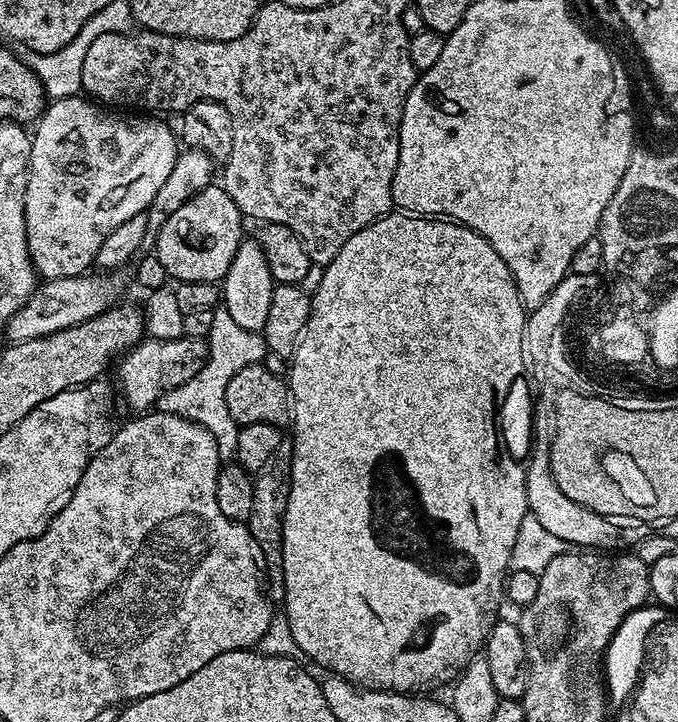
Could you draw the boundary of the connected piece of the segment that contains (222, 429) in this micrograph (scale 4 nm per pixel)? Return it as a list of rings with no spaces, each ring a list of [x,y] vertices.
[[[223,306],[212,309],[212,321],[206,337],[208,342],[208,360],[190,378],[190,382],[182,382],[182,386],[170,388],[161,395],[158,401],[159,411],[193,420],[202,426],[214,438],[218,446],[221,461],[228,462],[235,457],[238,446],[240,428],[234,418],[230,418],[230,410],[226,410],[226,386],[230,386],[230,378],[238,374],[238,370],[246,370],[246,366],[259,364],[268,355],[268,344],[260,332],[243,329],[234,322],[233,315]]]

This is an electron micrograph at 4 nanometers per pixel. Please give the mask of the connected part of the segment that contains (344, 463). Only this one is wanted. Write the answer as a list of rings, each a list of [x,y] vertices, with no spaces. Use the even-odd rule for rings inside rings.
[[[389,214],[380,220],[375,220],[370,226],[358,230],[342,250],[323,269],[320,276],[320,285],[316,292],[311,293],[312,309],[310,318],[304,327],[304,334],[296,345],[295,352],[290,357],[290,371],[286,376],[289,392],[292,393],[292,418],[290,421],[290,437],[293,442],[292,473],[289,480],[288,505],[284,512],[284,545],[282,546],[282,565],[285,567],[285,592],[282,599],[283,615],[288,618],[288,625],[294,634],[294,642],[298,642],[301,653],[310,656],[314,661],[328,668],[329,673],[341,676],[351,684],[358,684],[362,688],[373,688],[383,692],[403,692],[405,694],[428,694],[431,688],[440,688],[451,685],[456,677],[463,672],[475,656],[481,655],[483,646],[488,641],[490,630],[498,623],[496,616],[500,612],[500,603],[506,600],[506,577],[510,571],[511,550],[514,548],[518,528],[525,515],[529,513],[526,502],[526,478],[520,480],[522,464],[516,468],[508,456],[504,456],[505,447],[500,447],[500,436],[496,436],[496,404],[500,404],[500,396],[508,389],[508,380],[520,372],[520,359],[525,357],[522,350],[524,341],[524,326],[526,323],[526,309],[524,303],[518,298],[518,290],[506,262],[477,232],[464,227],[463,224],[449,222],[444,218],[425,218],[415,214]],[[484,276],[484,284],[476,280]]]

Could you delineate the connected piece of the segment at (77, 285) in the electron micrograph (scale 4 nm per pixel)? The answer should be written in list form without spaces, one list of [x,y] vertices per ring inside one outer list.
[[[120,274],[92,275],[44,280],[32,291],[32,297],[8,320],[6,335],[9,337],[7,339],[13,344],[21,344],[30,338],[46,338],[58,330],[78,326],[102,314],[107,308],[113,307],[121,299],[120,291],[124,288],[123,278]]]

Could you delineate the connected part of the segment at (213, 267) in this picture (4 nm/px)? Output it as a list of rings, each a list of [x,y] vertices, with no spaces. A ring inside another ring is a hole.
[[[209,186],[194,194],[166,219],[161,232],[156,235],[154,255],[162,262],[162,266],[173,281],[215,284],[223,281],[224,276],[230,270],[240,242],[245,239],[243,223],[245,224],[245,221],[240,215],[238,206],[234,206],[234,198],[230,198],[230,194],[226,194],[223,186]]]

